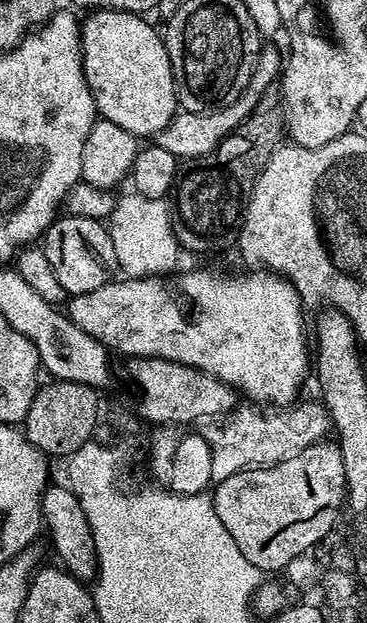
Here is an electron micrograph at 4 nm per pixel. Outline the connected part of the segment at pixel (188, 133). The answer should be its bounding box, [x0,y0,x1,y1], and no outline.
[154,47,282,161]

